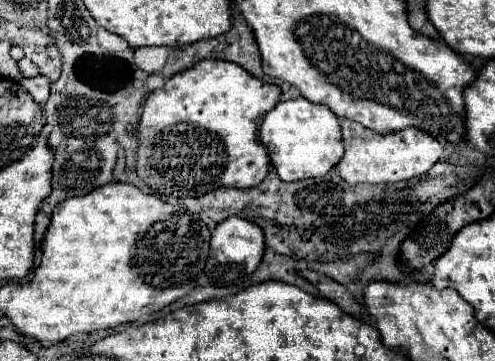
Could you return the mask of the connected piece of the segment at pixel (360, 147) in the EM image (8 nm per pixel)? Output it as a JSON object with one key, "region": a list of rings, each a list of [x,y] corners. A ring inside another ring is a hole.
{"region":[[[344,117],[340,119],[340,127],[344,141],[344,157],[338,161],[336,171],[350,185],[396,183],[396,181],[418,177],[426,173],[442,157],[444,151],[444,145],[436,137],[424,133],[422,129],[402,129],[382,135]]]}

